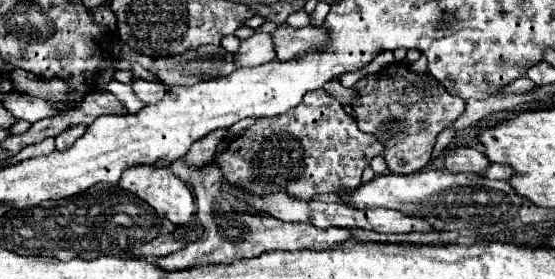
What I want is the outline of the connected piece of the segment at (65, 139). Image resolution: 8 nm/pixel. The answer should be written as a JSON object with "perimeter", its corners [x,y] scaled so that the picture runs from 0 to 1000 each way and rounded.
{"perimeter":[[[132,448],[132,455],[117,462],[114,477],[106,477],[106,484],[99,491],[103,541],[117,541],[121,527],[128,527],[150,477],[153,477],[153,448]]]}

